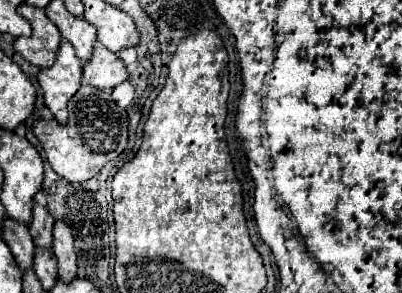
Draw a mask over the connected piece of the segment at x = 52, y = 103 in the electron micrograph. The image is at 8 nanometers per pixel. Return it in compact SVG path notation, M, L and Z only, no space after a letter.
M62 39L56 49L56 61L38 73L38 83L44 91L44 103L54 117L64 125L68 121L68 99L80 87L82 61L74 55L72 45Z

